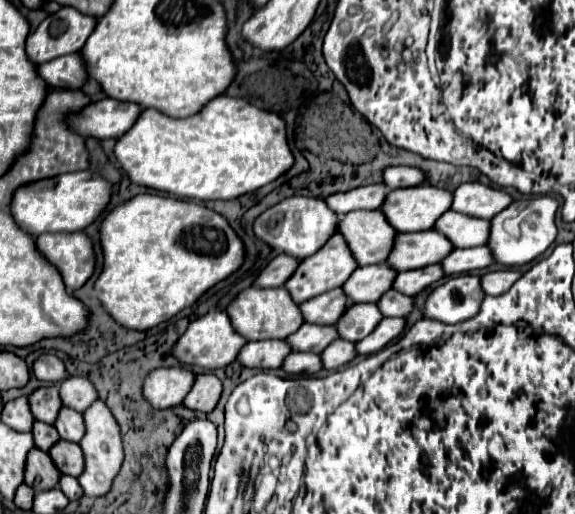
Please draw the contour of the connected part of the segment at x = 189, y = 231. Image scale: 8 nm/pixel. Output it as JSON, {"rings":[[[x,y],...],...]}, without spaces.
{"rings":[[[139,194],[113,208],[101,226],[105,268],[95,292],[125,328],[149,330],[193,306],[209,288],[235,274],[245,260],[245,244],[225,216],[197,202],[159,194]]]}

